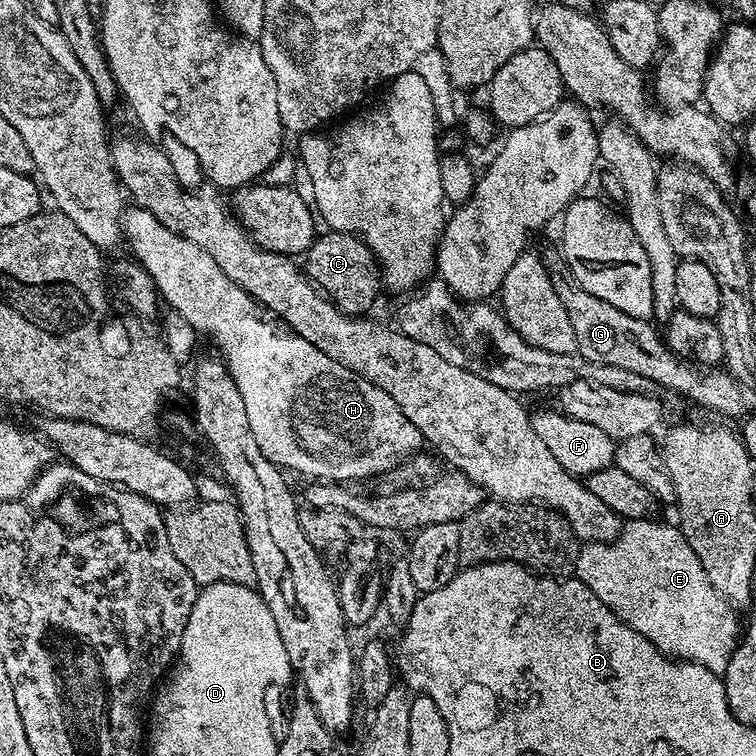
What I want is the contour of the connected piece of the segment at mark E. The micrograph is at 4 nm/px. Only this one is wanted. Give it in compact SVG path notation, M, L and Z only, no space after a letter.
M629 520L623 526L617 540L609 544L588 542L581 547L579 580L650 643L723 677L738 643L737 613L706 578L698 554L679 527L648 525L644 520Z

